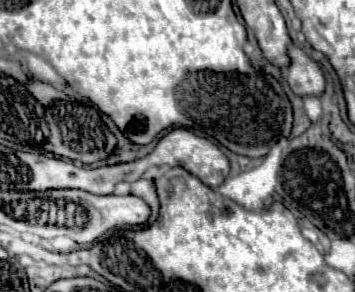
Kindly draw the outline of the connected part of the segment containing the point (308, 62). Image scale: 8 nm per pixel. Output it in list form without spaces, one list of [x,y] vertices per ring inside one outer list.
[[[297,46],[289,48],[291,66],[285,72],[285,80],[293,94],[297,96],[321,96],[325,92],[327,80],[323,76],[323,70],[315,60],[311,60],[303,50]]]

